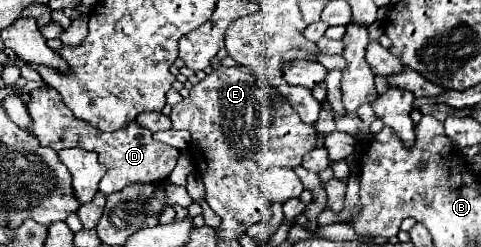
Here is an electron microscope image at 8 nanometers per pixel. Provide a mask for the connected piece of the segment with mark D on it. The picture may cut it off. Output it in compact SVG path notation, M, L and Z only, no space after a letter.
M37 88L31 92L31 100L27 104L27 110L33 118L31 132L39 138L41 146L49 146L53 150L61 148L85 148L95 150L99 154L99 162L107 166L107 174L99 182L99 190L103 194L113 194L117 190L123 190L129 182L163 182L173 172L179 150L173 146L167 146L163 142L153 140L151 132L139 126L135 120L129 122L129 126L115 130L115 132L101 132L95 126L91 126L85 120L79 120L63 102L61 94L53 88Z

